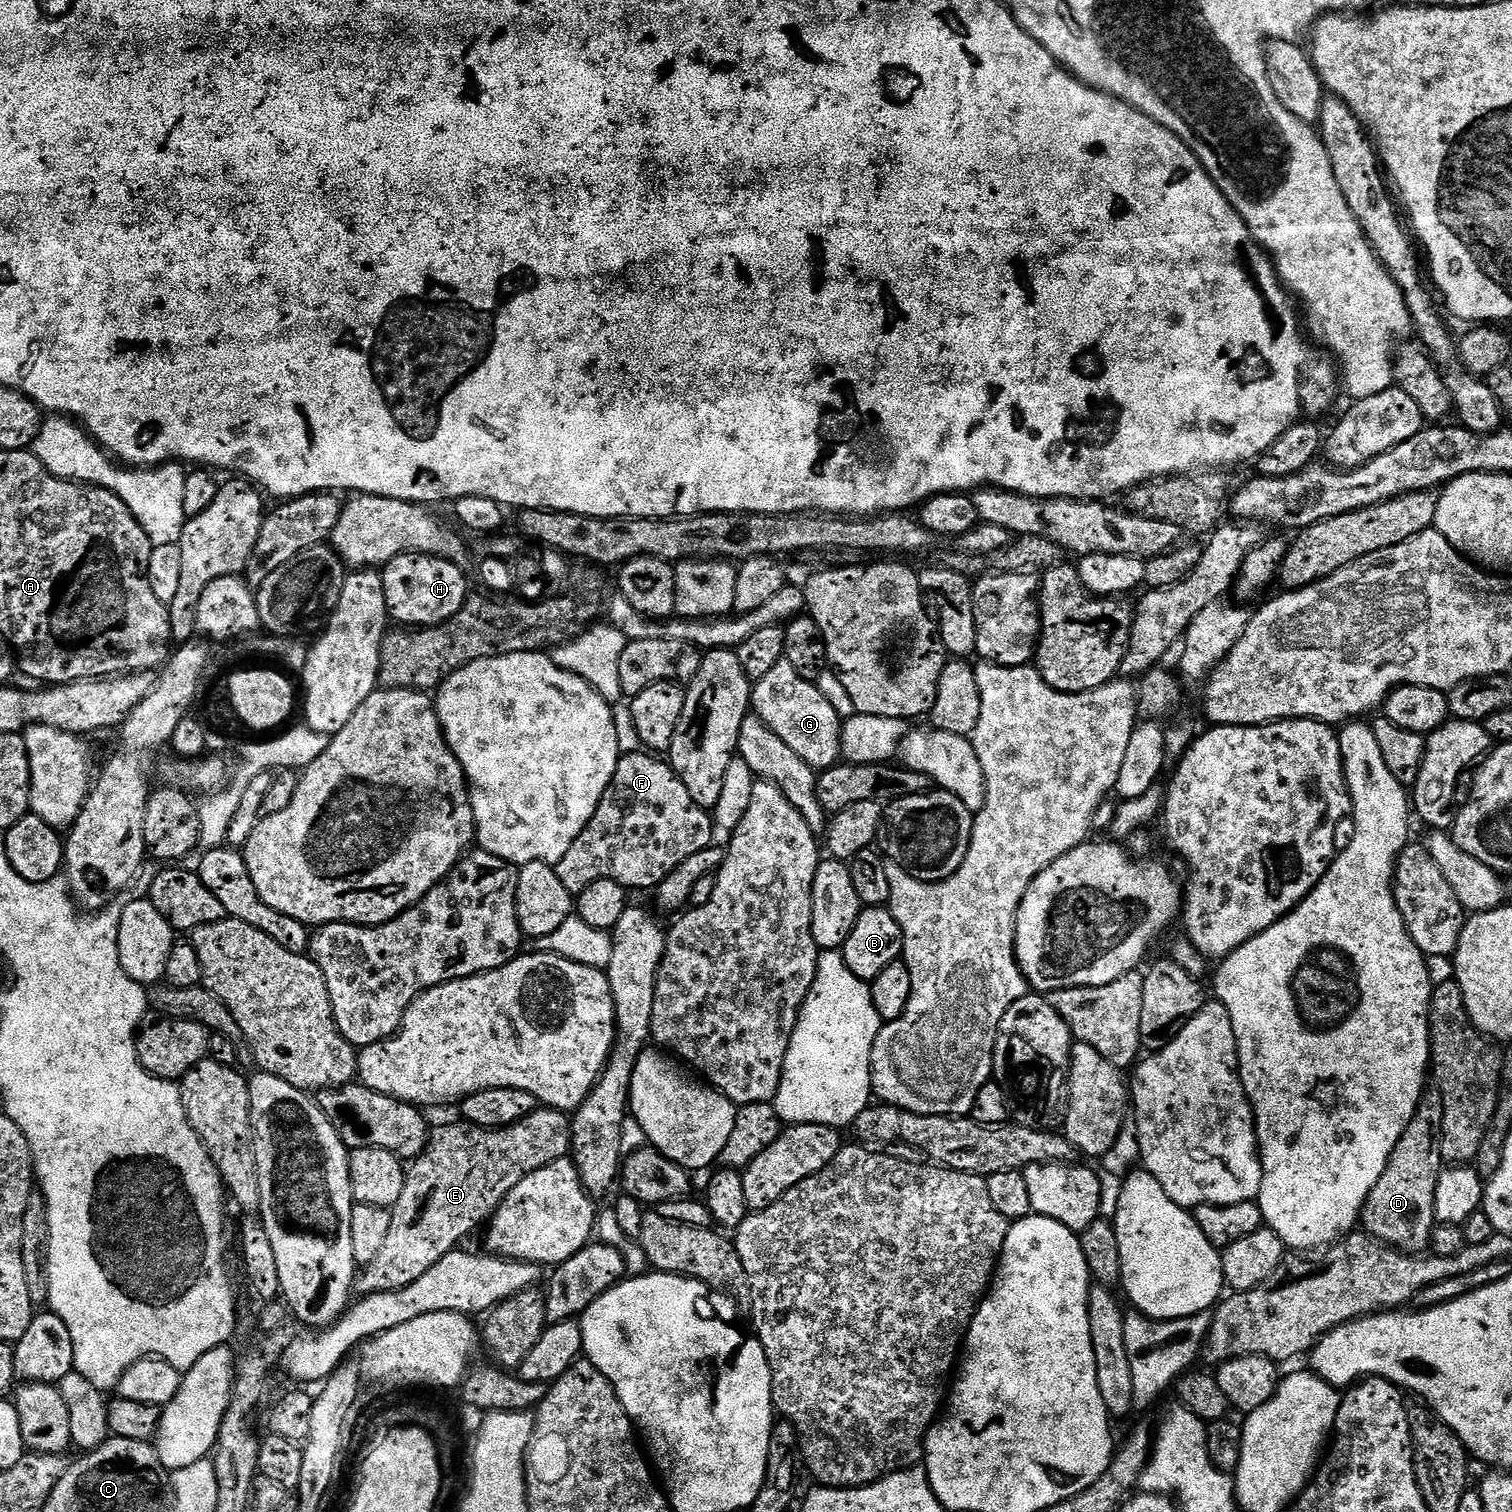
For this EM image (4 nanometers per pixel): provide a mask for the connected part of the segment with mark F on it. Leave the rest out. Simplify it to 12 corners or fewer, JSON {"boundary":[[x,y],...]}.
{"boundary":[[621,755],[554,867],[579,894],[655,890],[713,847],[671,763]]}

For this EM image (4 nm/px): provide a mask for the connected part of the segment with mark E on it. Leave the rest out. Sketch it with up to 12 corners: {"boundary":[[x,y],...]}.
{"boundary":[[567,1112],[444,1124],[411,1161],[360,1296],[422,1278],[534,1170]]}

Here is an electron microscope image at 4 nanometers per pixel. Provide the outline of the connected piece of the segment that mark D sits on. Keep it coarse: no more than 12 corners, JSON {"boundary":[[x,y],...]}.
{"boundary":[[1429,1087],[1364,1203],[1363,1231],[1429,1251],[1442,1094]]}

